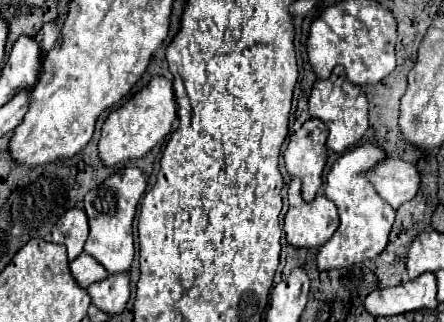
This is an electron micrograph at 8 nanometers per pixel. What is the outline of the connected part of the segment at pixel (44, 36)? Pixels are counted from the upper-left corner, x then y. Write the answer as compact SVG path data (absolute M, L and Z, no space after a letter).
M60 17L60 19L58 19L58 27L50 27L50 23L46 23L46 25L42 27L40 43L44 45L44 47L42 47L42 49L44 49L44 53L46 53L46 51L56 43L56 37L58 37L58 33L60 33L60 29L62 29L64 19L66 19L66 17Z

